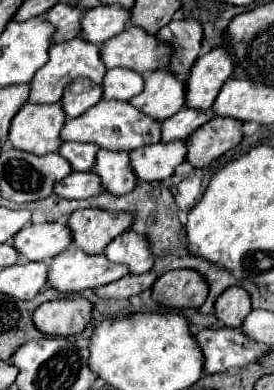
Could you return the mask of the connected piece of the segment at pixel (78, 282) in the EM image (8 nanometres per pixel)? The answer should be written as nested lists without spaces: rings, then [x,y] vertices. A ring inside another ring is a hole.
[[[69,248],[53,258],[49,286],[59,292],[81,292],[105,286],[127,274],[127,266],[109,262],[105,254],[85,254],[79,248]]]

